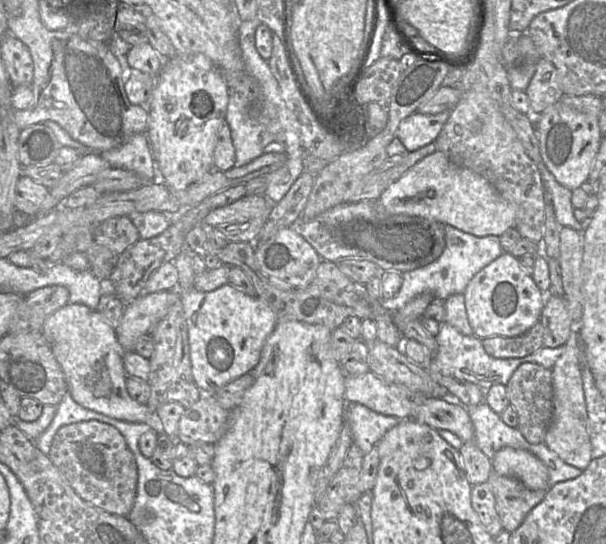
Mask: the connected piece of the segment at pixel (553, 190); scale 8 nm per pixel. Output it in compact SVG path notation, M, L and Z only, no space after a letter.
M542 161L538 162L538 167L545 191L553 205L557 222L560 226L571 227L577 232L581 232L581 223L575 219L573 214L572 191L560 184L551 172L545 168Z

